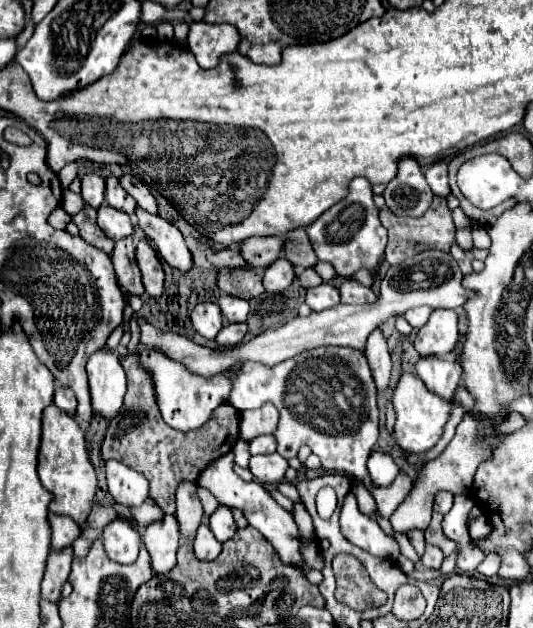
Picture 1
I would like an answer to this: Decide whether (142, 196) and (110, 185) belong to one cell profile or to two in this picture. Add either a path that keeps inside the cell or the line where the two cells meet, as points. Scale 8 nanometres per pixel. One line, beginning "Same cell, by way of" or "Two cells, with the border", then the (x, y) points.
Two cells, with the border (119, 179), (125, 192), (130, 194), (130, 197), (133, 197), (138, 205)

